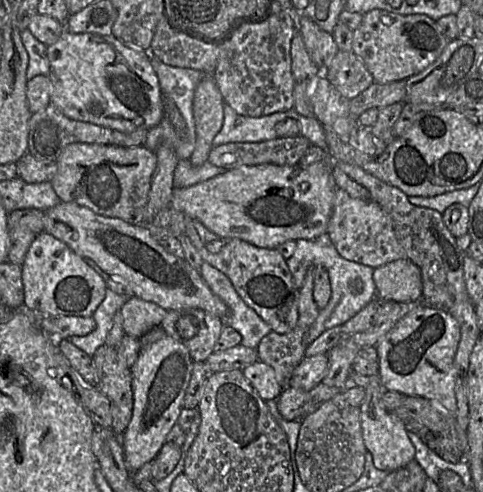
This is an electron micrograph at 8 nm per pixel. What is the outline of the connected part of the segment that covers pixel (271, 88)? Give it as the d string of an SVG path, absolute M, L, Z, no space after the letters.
M287 11L271 14L265 21L240 26L218 49L212 74L225 105L238 115L258 118L294 109L294 79L291 72L291 41L297 33Z

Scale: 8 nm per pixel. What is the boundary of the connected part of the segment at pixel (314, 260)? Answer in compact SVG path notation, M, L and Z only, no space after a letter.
M326 238L296 240L295 250L291 257L286 259L286 262L296 289L302 287L307 269L310 266L322 266L329 274L331 296L326 306L319 310L316 319L306 333L306 346L325 330L343 325L369 302L377 299L376 286L373 281L374 268L343 258Z

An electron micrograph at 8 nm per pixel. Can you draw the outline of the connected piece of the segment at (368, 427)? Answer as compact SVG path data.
M377 373L369 378L365 397L360 404L363 440L367 451L372 455L374 466L379 470L391 472L405 467L412 461L415 448L408 437L404 423L382 405L381 397L386 389L382 385L380 376Z

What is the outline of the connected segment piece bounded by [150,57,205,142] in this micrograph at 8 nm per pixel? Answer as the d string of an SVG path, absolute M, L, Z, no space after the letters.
M150 57L150 63L158 76L162 94L174 102L187 133L195 137L196 142L192 106L195 89L205 75L194 69L166 65L155 57Z

